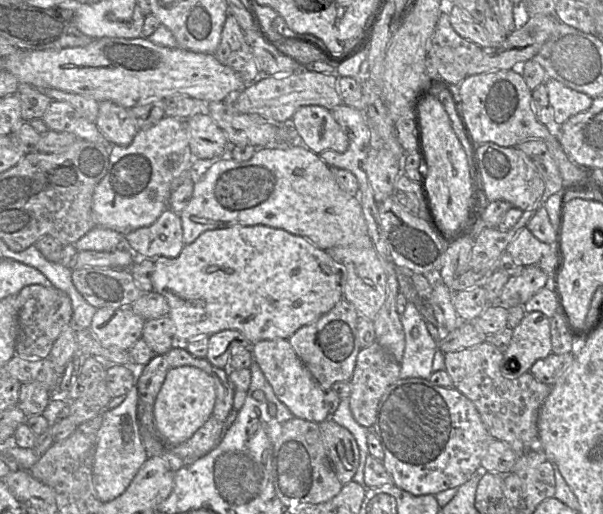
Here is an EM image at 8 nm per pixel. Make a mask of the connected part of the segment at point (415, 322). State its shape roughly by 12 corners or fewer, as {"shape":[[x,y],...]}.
{"shape":[[414,303],[401,314],[400,379],[429,379],[438,342]]}

